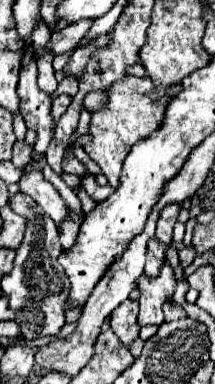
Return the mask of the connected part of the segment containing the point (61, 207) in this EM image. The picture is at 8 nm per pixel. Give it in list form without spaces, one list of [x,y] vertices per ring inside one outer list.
[[[24,172],[18,184],[20,192],[32,196],[34,202],[56,222],[56,226],[62,226],[62,222],[70,216],[68,204],[62,200],[60,192],[42,178],[42,172]]]

